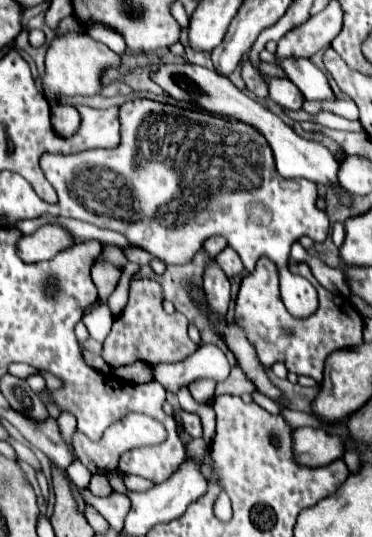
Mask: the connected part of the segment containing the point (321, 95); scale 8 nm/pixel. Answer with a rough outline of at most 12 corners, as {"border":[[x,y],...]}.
{"border":[[310,58],[260,60],[280,66],[306,100],[336,100],[326,72]]}

